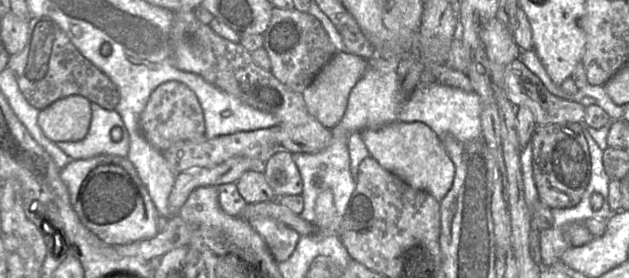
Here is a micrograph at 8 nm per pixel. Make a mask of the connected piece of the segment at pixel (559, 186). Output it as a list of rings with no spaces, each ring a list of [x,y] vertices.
[[[580,123],[537,124],[530,139],[533,177],[540,202],[551,208],[575,206],[589,183],[589,145]]]

